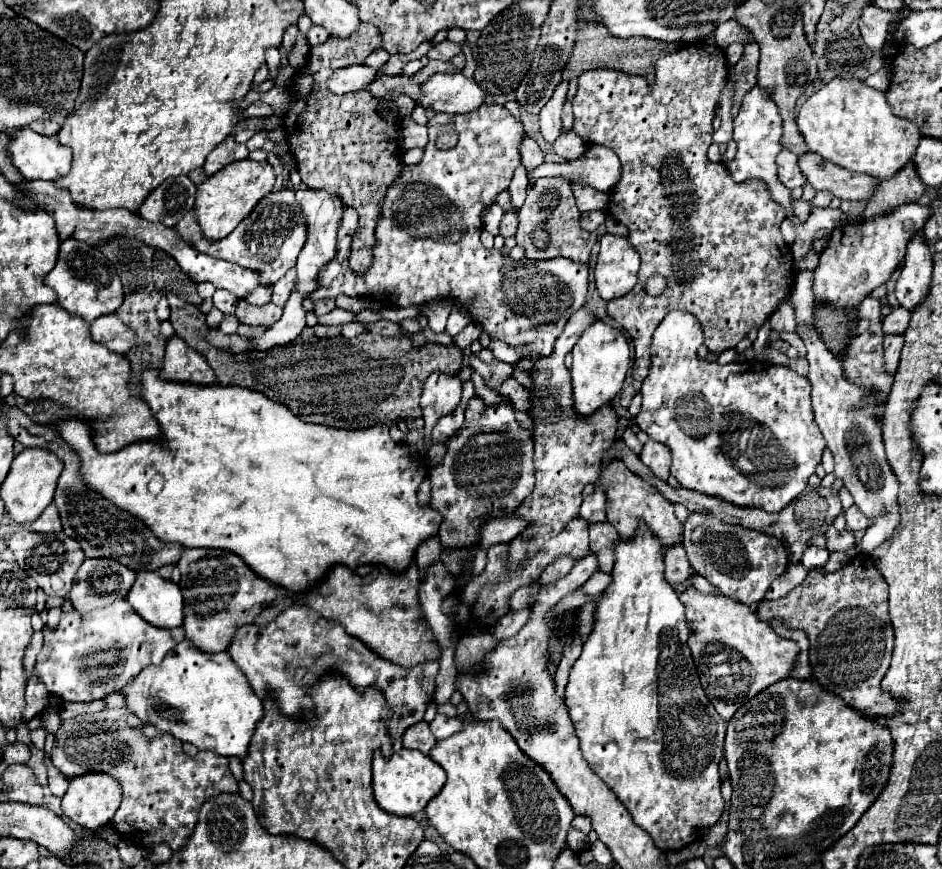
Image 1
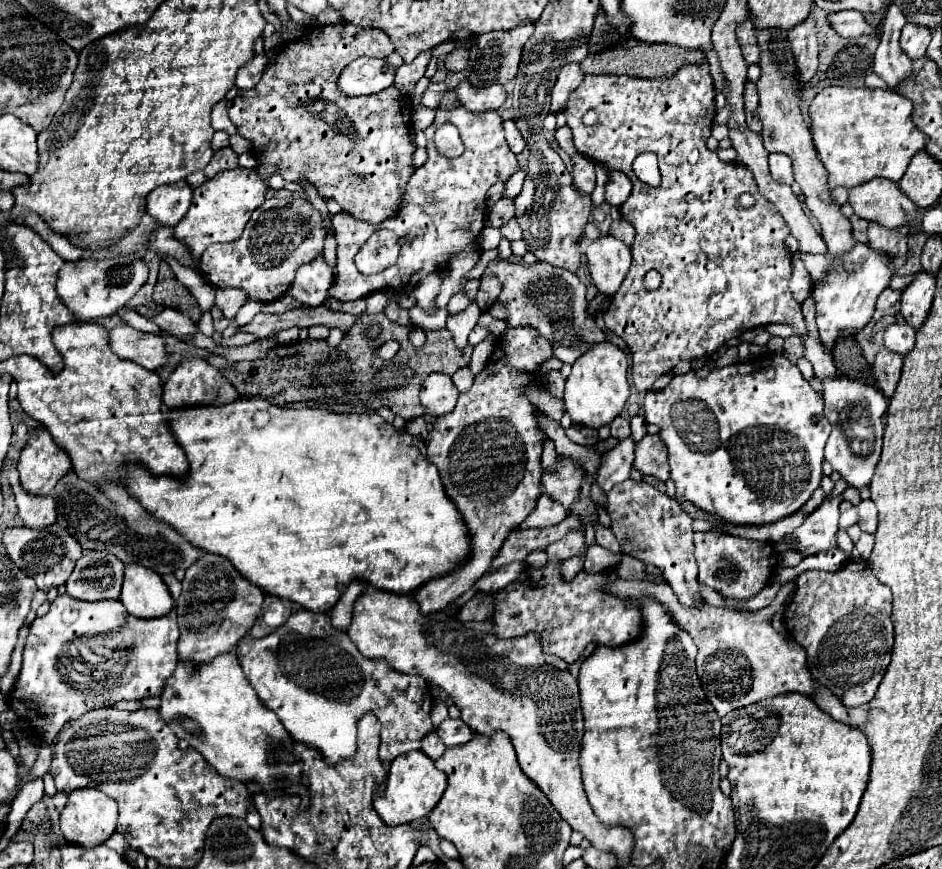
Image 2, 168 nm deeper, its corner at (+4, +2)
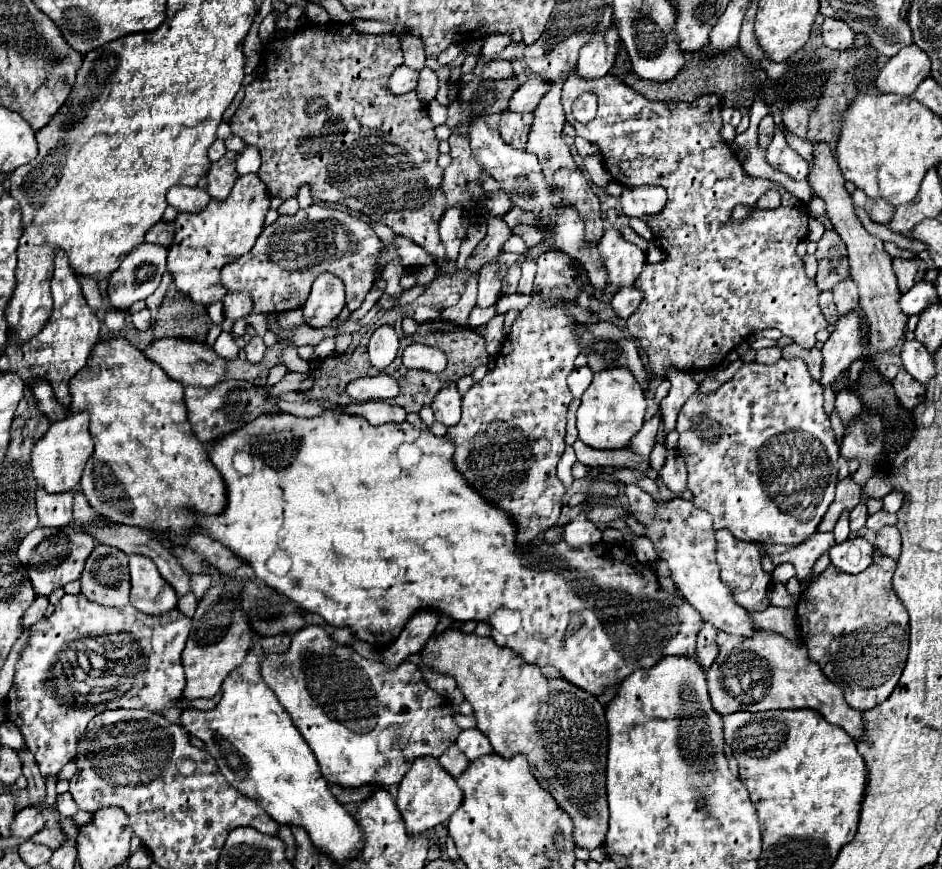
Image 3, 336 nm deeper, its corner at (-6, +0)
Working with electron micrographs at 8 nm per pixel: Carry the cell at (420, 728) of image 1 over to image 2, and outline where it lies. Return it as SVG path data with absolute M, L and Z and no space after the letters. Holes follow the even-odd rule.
M433 732L433 734L429 734L429 736L425 736L423 740L421 740L421 750L431 758L431 760L437 760L437 758L441 758L441 754L447 750L447 746L441 742L441 738L437 738L437 734Z

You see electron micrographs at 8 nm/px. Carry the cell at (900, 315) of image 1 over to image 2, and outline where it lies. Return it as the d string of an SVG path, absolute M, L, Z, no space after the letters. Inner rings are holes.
M893 324L885 330L885 348L895 354L909 354L915 344L915 330L909 324Z

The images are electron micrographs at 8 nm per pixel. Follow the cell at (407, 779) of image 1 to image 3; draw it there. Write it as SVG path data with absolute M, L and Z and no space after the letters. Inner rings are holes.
M423 756L417 758L409 772L403 776L399 784L399 794L397 794L397 808L401 812L401 818L405 822L405 828L409 834L421 834L437 824L443 824L461 804L463 792L457 786L455 778L441 768L439 760L433 756Z

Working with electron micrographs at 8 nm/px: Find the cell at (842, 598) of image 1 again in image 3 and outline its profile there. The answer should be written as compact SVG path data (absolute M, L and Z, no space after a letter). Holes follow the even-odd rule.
M885 558L879 564L869 566L859 576L839 572L835 566L829 566L823 574L813 578L813 582L803 590L795 606L797 620L799 620L799 632L809 650L809 658L819 662L823 674L843 690L845 702L851 708L861 710L861 712L871 710L879 702L889 698L889 694L897 686L897 680L907 660L909 616L891 588L893 572L895 572L893 558Z

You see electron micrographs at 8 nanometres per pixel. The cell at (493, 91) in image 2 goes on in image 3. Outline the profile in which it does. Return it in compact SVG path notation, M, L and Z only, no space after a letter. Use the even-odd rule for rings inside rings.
M539 78L529 80L511 94L507 110L509 112L531 112L539 96L543 96L543 92L547 92L547 84L543 84Z

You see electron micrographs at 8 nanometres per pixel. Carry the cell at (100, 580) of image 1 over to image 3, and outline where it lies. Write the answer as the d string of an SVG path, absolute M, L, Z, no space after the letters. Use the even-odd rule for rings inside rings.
M97 544L81 576L81 594L103 606L125 606L129 602L127 558L119 548Z

